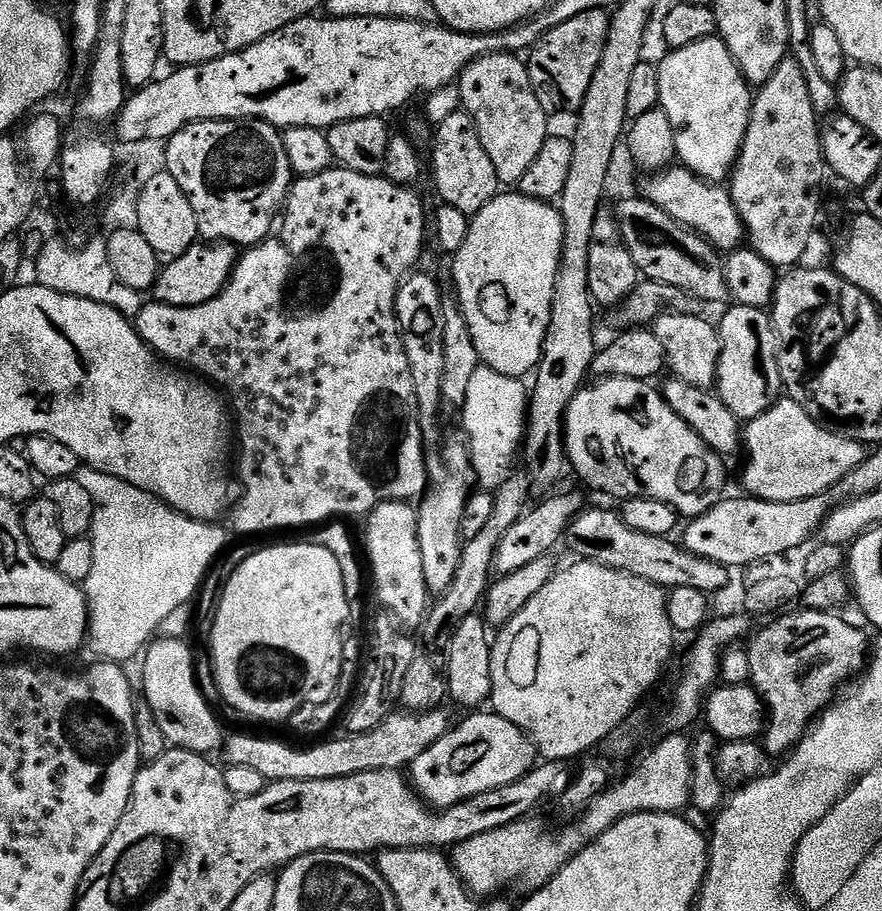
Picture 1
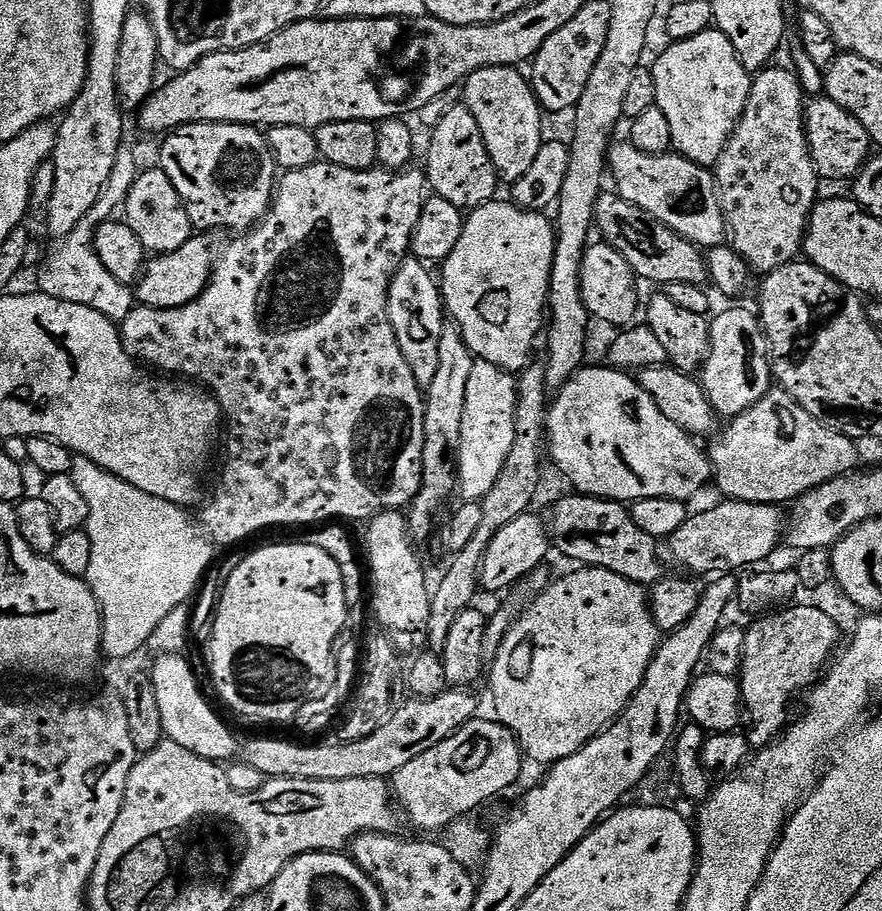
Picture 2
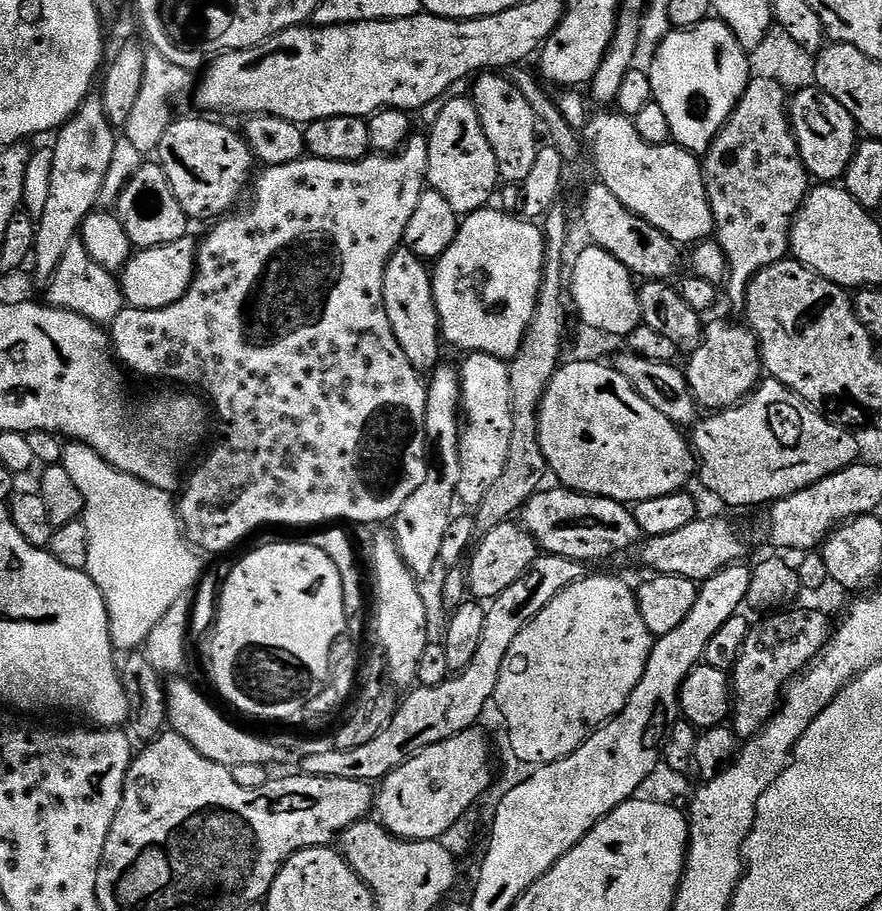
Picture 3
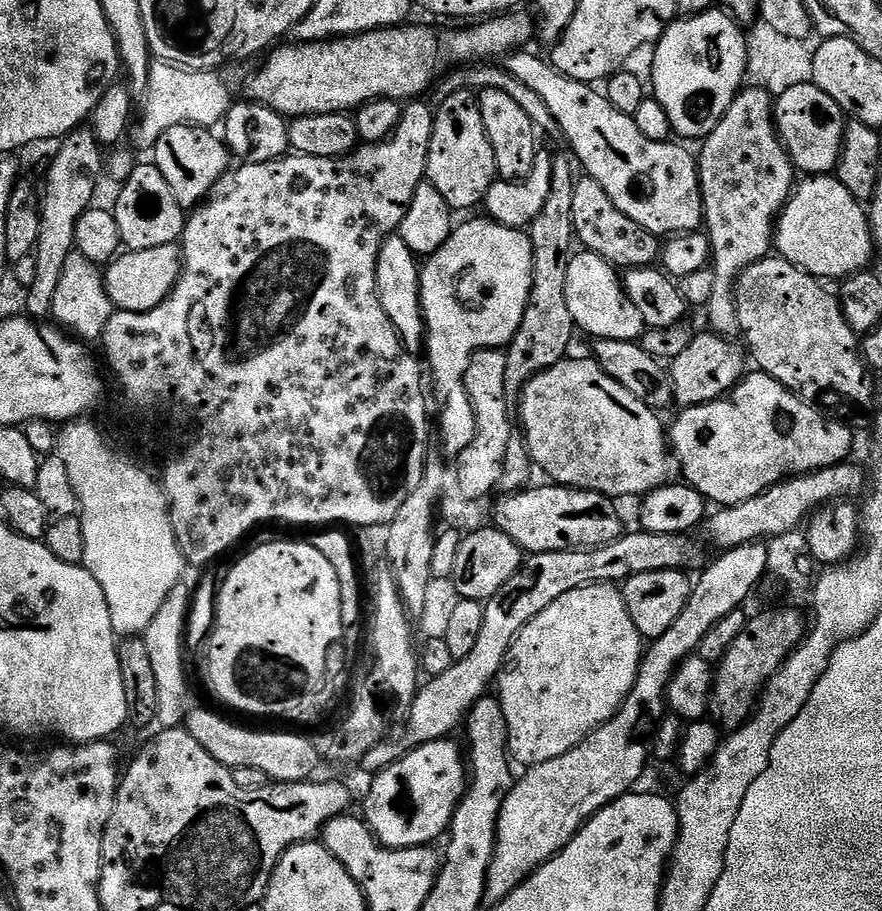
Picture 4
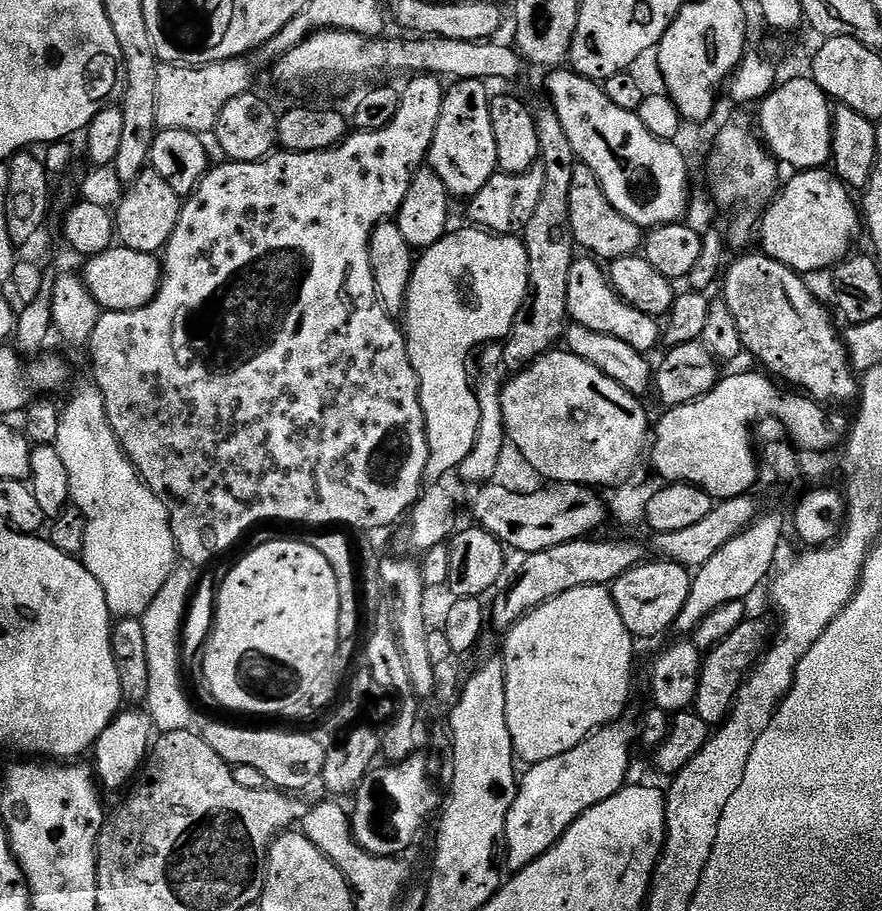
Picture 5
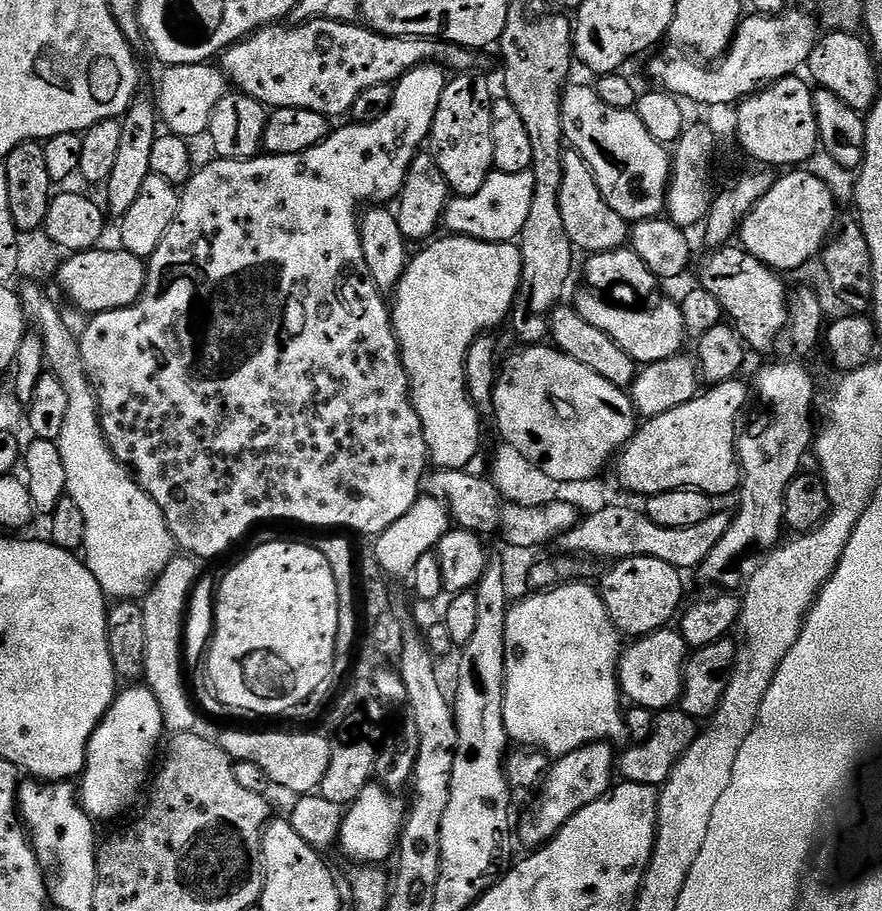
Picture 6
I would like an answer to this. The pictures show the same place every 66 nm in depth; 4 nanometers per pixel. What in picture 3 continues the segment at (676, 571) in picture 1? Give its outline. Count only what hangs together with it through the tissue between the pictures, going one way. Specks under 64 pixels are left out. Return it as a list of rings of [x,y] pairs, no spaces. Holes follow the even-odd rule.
[[[555,487],[531,496],[518,513],[519,523],[536,540],[541,553],[589,562],[608,560],[619,552],[635,549],[641,543],[642,533],[631,507],[610,498],[585,496],[583,492]]]

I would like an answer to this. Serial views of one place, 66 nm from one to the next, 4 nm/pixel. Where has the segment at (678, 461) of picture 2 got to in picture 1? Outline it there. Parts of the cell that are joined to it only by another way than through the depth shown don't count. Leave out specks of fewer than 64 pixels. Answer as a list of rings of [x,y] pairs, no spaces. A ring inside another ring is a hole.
[[[620,376],[601,379],[581,387],[568,403],[562,421],[566,460],[586,483],[608,496],[649,496],[666,502],[681,517],[701,516],[708,511],[706,497],[720,488],[725,461],[678,418],[659,391],[643,380],[624,380]]]

